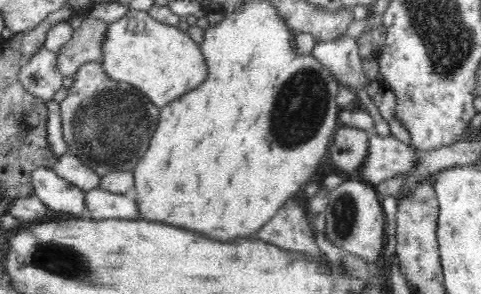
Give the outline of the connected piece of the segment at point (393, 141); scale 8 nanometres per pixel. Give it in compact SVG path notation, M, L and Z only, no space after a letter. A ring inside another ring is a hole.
M370 134L369 150L363 165L361 180L367 184L380 184L384 180L407 175L420 158L420 152L394 136Z

